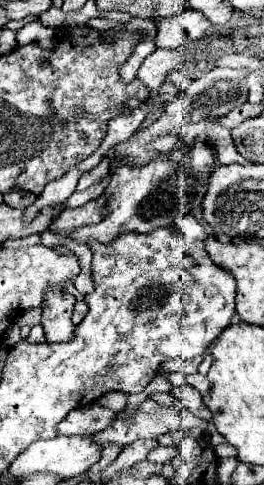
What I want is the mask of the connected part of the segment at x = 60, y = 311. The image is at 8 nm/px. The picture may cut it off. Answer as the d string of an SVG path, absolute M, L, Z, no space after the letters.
M51 288L45 296L41 326L45 330L45 340L49 344L71 342L75 338L75 324L71 322L75 306L75 296L69 292L61 292L59 288Z

